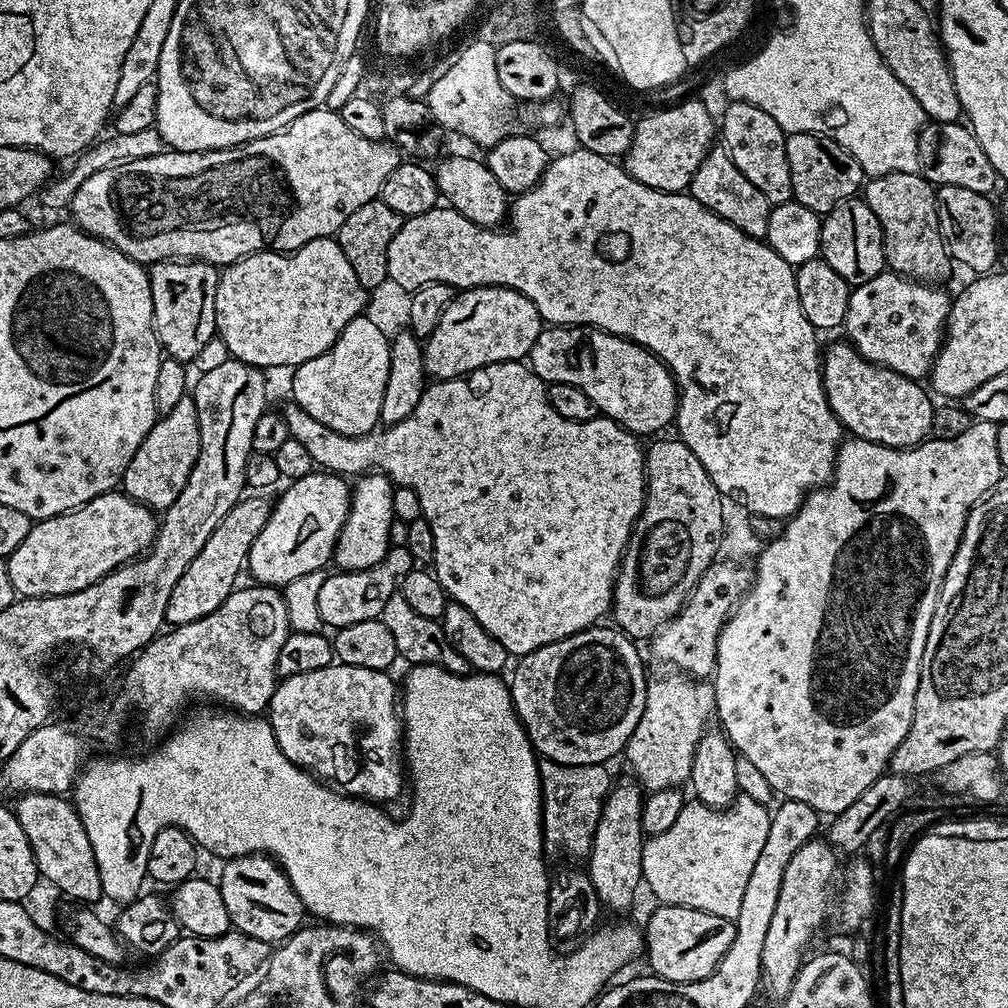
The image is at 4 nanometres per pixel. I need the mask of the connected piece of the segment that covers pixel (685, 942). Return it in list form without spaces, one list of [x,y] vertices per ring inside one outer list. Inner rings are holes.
[[[660,904],[656,906],[656,909],[648,916],[648,925],[643,925],[642,928],[642,944],[646,949],[646,956],[648,952],[648,964],[653,973],[663,978],[663,980],[669,980],[670,982],[698,982],[702,978],[706,978],[716,967],[718,962],[722,962],[722,958],[726,954],[726,950],[730,950],[730,946],[734,942],[734,934],[736,933],[735,923],[726,918],[718,918],[718,914],[706,914],[702,910],[690,910],[686,906],[670,906],[669,904]]]

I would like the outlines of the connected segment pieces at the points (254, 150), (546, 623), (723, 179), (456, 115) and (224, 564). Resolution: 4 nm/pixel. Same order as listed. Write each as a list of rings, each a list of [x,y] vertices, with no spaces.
[[[321,106],[294,118],[277,132],[233,148],[213,152],[163,150],[156,156],[99,169],[73,194],[70,214],[77,228],[113,244],[145,266],[177,258],[227,266],[273,246],[277,252],[297,252],[306,242],[335,237],[358,206],[379,197],[386,178],[401,163],[402,153],[395,144],[354,134],[342,122],[339,111]]]
[[[503,360],[490,366],[482,366],[459,380],[437,380],[429,383],[418,406],[414,406],[407,418],[402,418],[402,422],[397,424],[370,431],[364,436],[338,434],[338,430],[330,430],[330,426],[318,422],[318,418],[310,418],[310,414],[306,414],[306,410],[302,410],[295,402],[288,402],[288,405],[282,408],[282,415],[286,418],[289,437],[297,440],[309,452],[317,469],[345,478],[359,478],[369,472],[380,472],[387,476],[393,485],[409,488],[414,490],[414,494],[418,494],[420,515],[426,522],[430,522],[430,530],[434,530],[434,558],[431,561],[434,574],[444,587],[449,601],[466,606],[466,610],[470,610],[470,614],[474,614],[474,618],[478,618],[484,629],[494,638],[498,638],[498,642],[502,642],[502,646],[506,646],[506,650],[513,657],[525,656],[550,642],[570,638],[593,627],[599,621],[596,619],[611,609],[616,569],[620,567],[620,559],[624,557],[624,548],[632,536],[632,527],[644,509],[645,445],[634,433],[628,432],[621,424],[615,424],[606,416],[598,414],[590,422],[570,422],[570,418],[562,418],[562,414],[558,414],[558,410],[550,406],[544,381],[532,373],[527,363]]]
[[[713,147],[712,151],[706,154],[702,166],[698,166],[692,179],[690,195],[702,202],[702,206],[718,214],[721,220],[730,222],[730,226],[738,226],[742,234],[755,240],[764,240],[767,237],[770,230],[770,214],[774,206],[766,198],[766,194],[762,194],[762,190],[753,186],[750,178],[746,178],[746,174],[742,174],[742,170],[734,166],[730,154],[724,147]]]
[[[477,39],[469,48],[459,49],[458,62],[454,63],[446,74],[430,87],[430,92],[426,97],[426,103],[435,123],[441,129],[457,132],[460,136],[465,136],[468,140],[473,140],[476,144],[481,144],[484,150],[490,149],[497,144],[503,136],[509,135],[512,124],[512,107],[514,101],[512,95],[498,82],[498,66],[496,65],[496,48],[491,44]]]
[[[245,495],[232,507],[230,514],[226,514],[226,518],[222,518],[222,522],[214,526],[214,534],[206,538],[206,546],[202,546],[202,550],[198,550],[198,558],[194,558],[194,562],[186,566],[186,574],[178,578],[178,586],[174,586],[174,594],[170,594],[170,602],[164,615],[169,625],[198,622],[198,618],[218,610],[218,606],[226,602],[228,595],[236,591],[236,579],[239,578],[240,572],[242,576],[245,571],[250,546],[254,546],[254,538],[262,534],[262,526],[266,526],[272,516],[273,501],[268,501],[264,496],[267,495]]]

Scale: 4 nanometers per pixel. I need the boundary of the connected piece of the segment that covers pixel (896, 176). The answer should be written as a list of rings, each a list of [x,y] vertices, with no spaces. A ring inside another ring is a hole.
[[[891,172],[885,176],[869,179],[862,188],[862,199],[874,210],[884,235],[884,259],[887,267],[900,276],[921,282],[944,282],[948,271],[954,268],[953,261],[948,255],[948,247],[938,226],[936,213],[936,188],[919,172]]]

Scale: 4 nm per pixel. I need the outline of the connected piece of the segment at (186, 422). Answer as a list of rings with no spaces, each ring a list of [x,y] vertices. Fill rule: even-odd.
[[[187,394],[169,413],[157,419],[150,434],[142,438],[142,446],[134,450],[134,458],[130,458],[130,466],[126,466],[122,481],[124,495],[153,510],[168,508],[174,498],[182,494],[182,486],[186,486],[190,470],[194,470],[194,462],[198,462],[199,453],[198,406]]]

